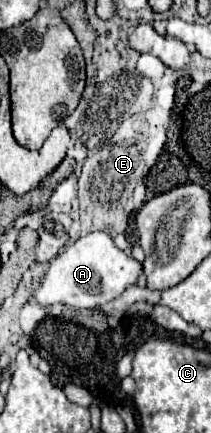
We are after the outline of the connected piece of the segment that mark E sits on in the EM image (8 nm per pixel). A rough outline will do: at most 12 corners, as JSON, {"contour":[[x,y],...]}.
{"contour":[[148,53],[86,83],[64,119],[82,235],[126,231],[176,81]]}

